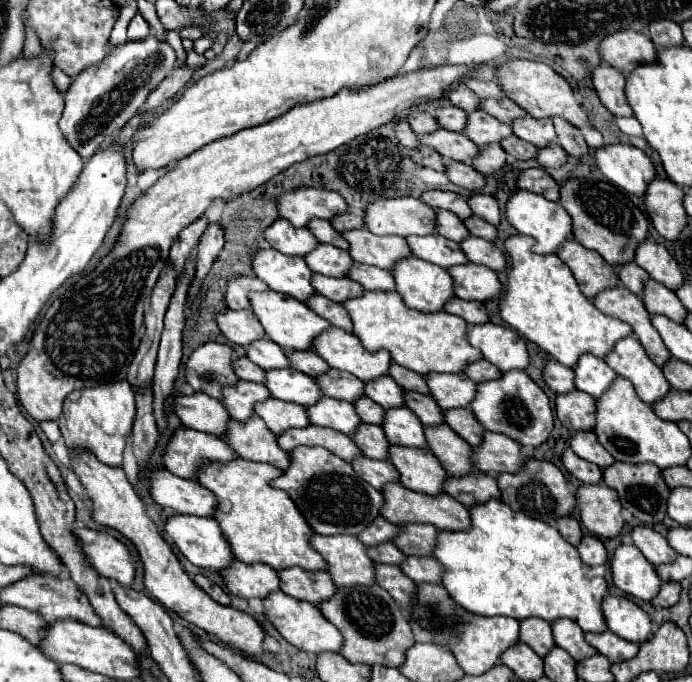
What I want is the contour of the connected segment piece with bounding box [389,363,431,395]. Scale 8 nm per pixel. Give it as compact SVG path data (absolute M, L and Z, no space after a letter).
M391 363L389 375L391 375L405 391L417 391L417 393L423 393L423 395L431 395L425 377L419 375L419 373L415 373L415 371L411 371L411 369L405 369L405 367L399 367L397 363Z

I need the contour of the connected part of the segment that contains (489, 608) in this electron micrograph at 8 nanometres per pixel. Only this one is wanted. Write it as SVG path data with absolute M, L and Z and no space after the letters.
M489 501L479 507L471 507L469 513L473 521L471 529L441 531L433 553L433 557L445 567L443 585L445 589L449 587L449 595L455 603L459 603L465 611L481 617L505 615L519 621L539 617L549 623L567 617L579 623L583 631L607 631L607 623L601 611L601 601L609 593L607 581L599 575L593 575L593 569L581 561L577 547L567 543L567 539L563 539L555 527L523 513L517 513L503 501Z

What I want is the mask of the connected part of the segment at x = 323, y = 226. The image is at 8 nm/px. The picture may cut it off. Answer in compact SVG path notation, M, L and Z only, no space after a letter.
M313 219L307 229L319 239L319 243L329 243L329 245L335 245L339 249L347 249L347 243L343 239L343 235L339 231L335 231L331 227L329 221L323 221L323 219Z

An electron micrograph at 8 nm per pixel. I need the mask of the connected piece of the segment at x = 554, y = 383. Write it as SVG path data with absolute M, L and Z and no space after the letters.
M551 361L545 365L545 383L555 391L555 393L571 393L575 391L575 377L573 377L573 369L563 367L557 361Z

